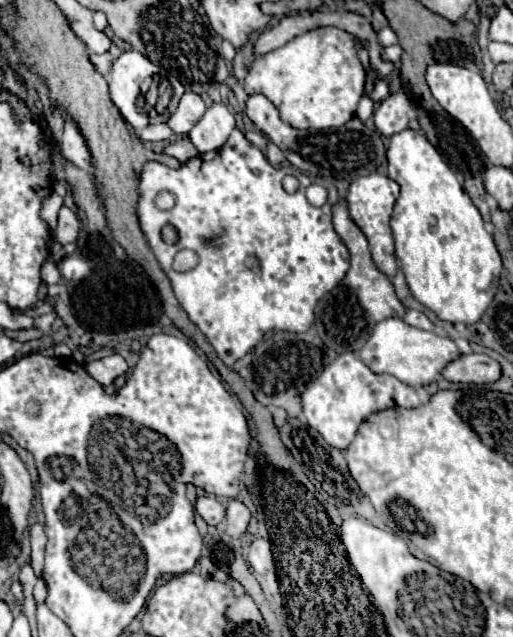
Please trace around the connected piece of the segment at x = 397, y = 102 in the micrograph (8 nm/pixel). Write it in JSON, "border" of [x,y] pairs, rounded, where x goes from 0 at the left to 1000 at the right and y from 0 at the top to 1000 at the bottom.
{"border":[[[778,141],[739,163],[739,170],[727,179],[727,192],[747,214],[766,214],[797,198],[805,179],[809,179],[805,163],[797,160],[793,148]]]}

